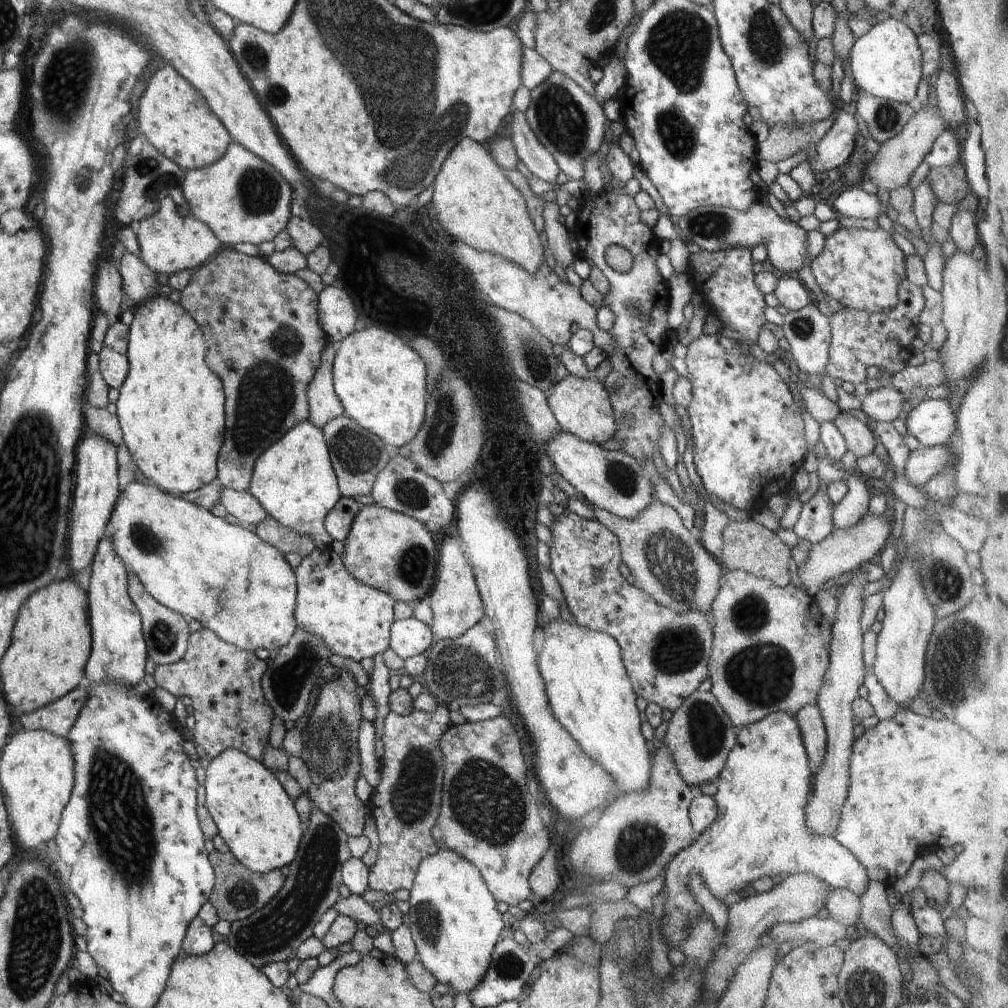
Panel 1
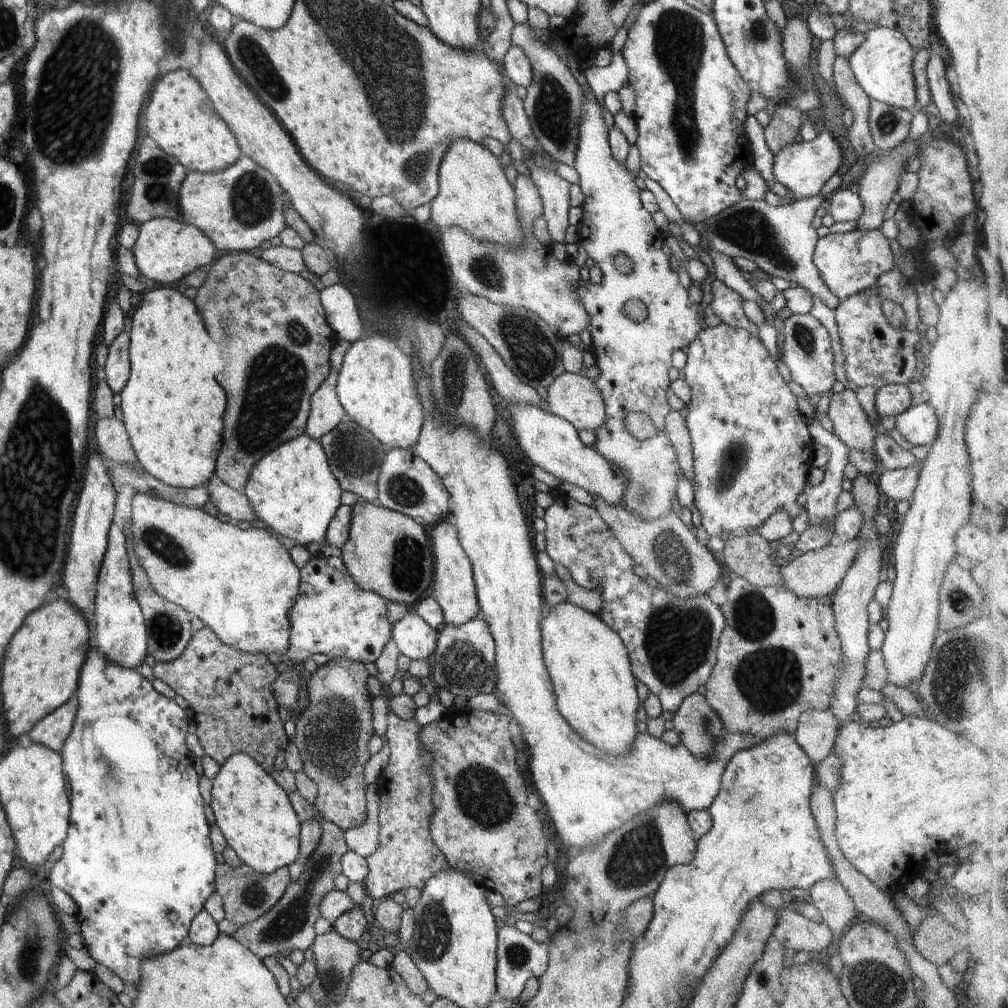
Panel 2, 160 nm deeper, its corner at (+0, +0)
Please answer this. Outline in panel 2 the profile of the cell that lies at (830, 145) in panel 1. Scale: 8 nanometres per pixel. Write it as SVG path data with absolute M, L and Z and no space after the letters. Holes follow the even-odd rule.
M822 127L817 130L818 136L815 139L803 142L794 141L773 155L773 175L775 180L790 191L792 202L820 195L822 186L834 174L843 171L842 152L832 132Z

